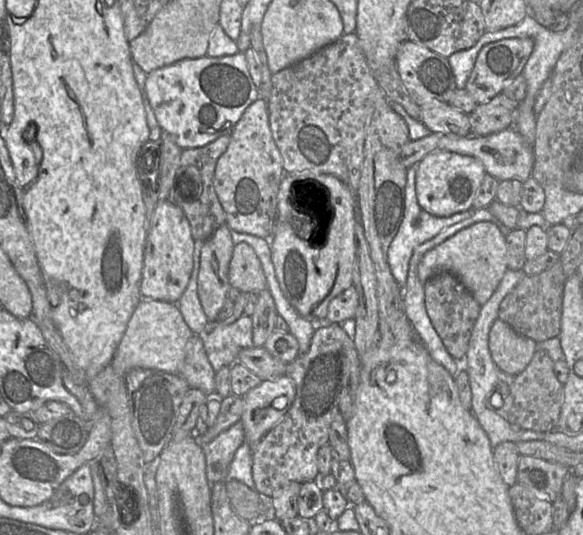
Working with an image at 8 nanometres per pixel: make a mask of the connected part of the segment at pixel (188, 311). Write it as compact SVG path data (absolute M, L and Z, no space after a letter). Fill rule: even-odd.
M196 240L193 252L193 270L188 285L184 290L177 306L184 321L194 334L201 333L209 322L201 306L197 293L197 277L200 267L200 254L204 245L203 240Z

